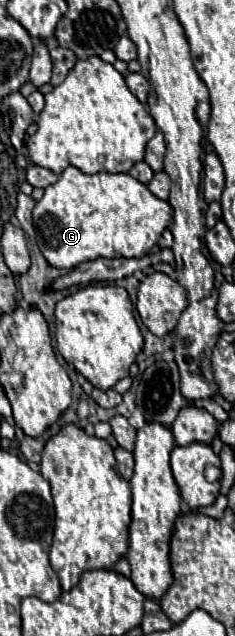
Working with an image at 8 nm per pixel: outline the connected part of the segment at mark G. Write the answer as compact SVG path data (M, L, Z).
M75 166L63 170L59 180L45 188L45 196L33 208L41 254L51 266L67 270L95 258L141 258L157 244L171 220L171 204L153 196L131 174L97 172L89 176Z

